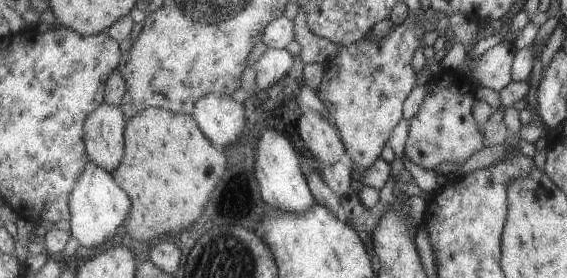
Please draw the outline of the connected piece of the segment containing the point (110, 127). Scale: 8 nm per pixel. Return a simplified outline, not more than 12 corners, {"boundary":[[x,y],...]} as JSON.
{"boundary":[[103,102],[84,125],[90,161],[113,177],[128,120]]}

